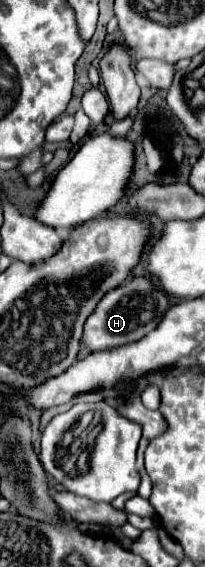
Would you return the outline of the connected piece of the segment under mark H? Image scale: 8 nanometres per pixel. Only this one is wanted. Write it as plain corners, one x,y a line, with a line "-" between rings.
133,277
119,285
117,289
109,291
97,305
97,309
89,315
83,331
83,345
91,351
105,351
115,349
127,343
135,343
143,339
149,331
157,329
165,311
169,309
171,299
165,291
153,285
149,277

